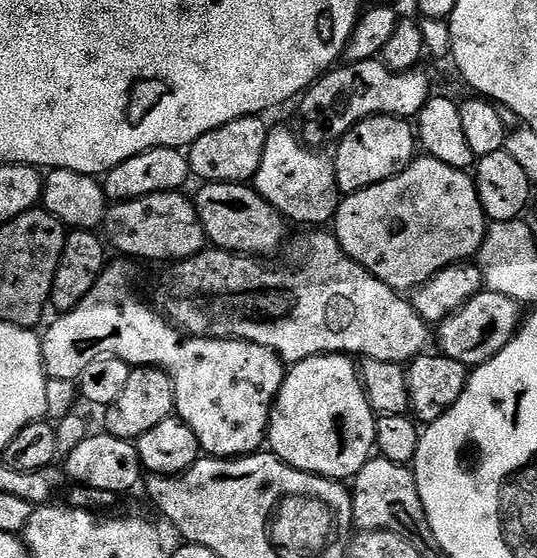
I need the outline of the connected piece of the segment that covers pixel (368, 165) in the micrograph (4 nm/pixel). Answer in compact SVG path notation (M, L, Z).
M380 116L368 117L355 127L351 127L351 131L347 131L342 135L340 141L336 142L335 149L337 149L337 153L334 152L332 154L335 175L337 176L337 182L342 194L348 195L358 193L367 187L378 185L395 175L399 175L415 160L415 154L419 149L419 142L414 126L406 118Z

